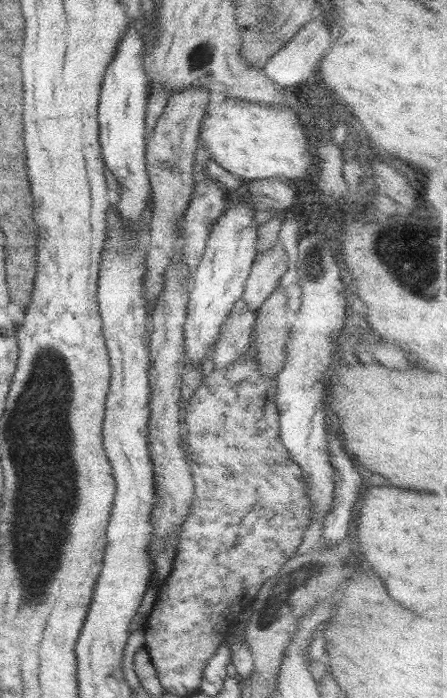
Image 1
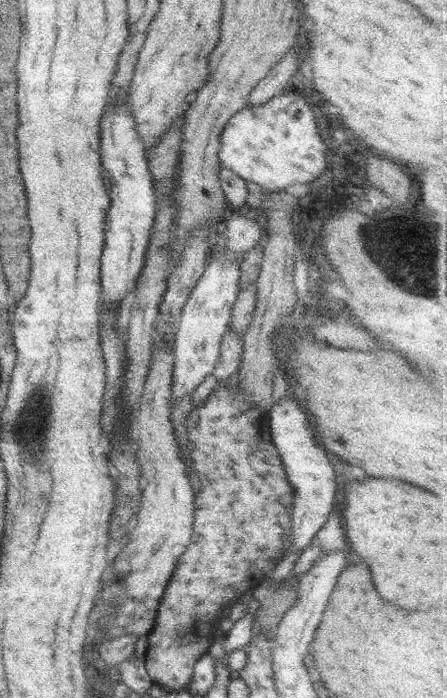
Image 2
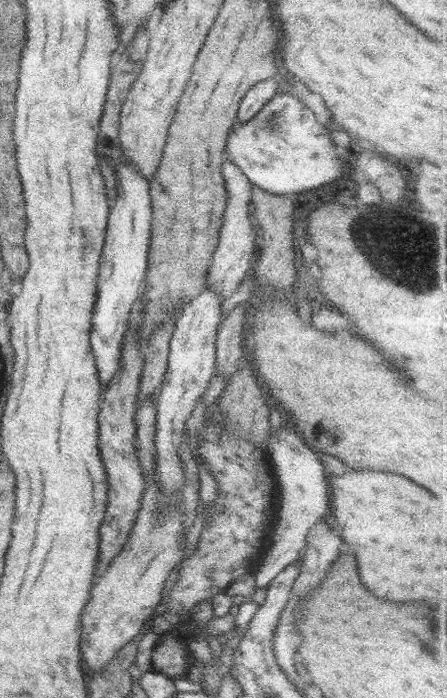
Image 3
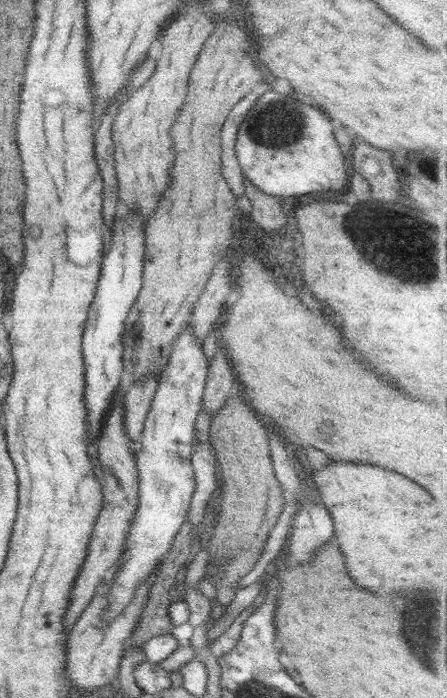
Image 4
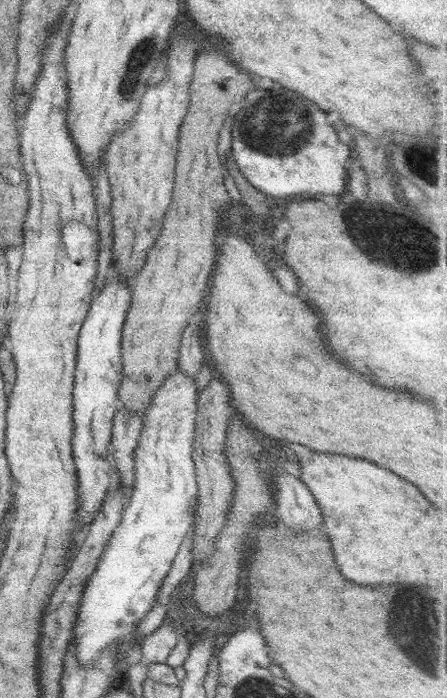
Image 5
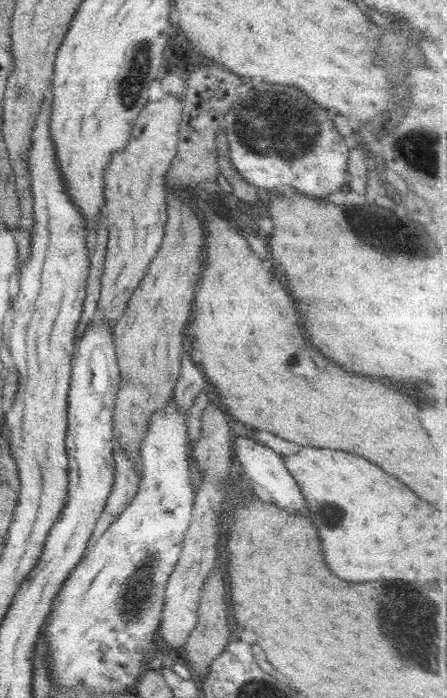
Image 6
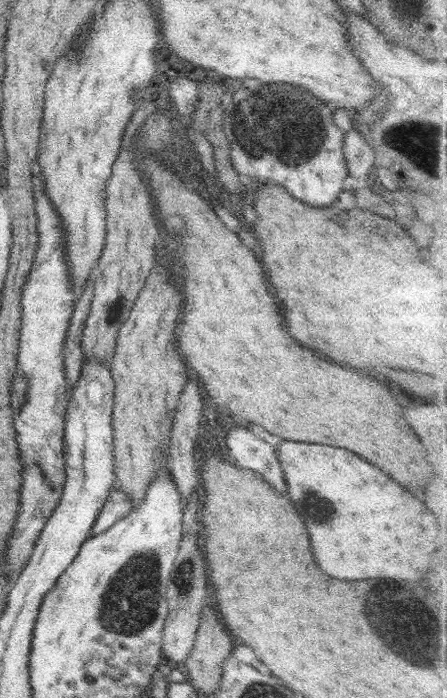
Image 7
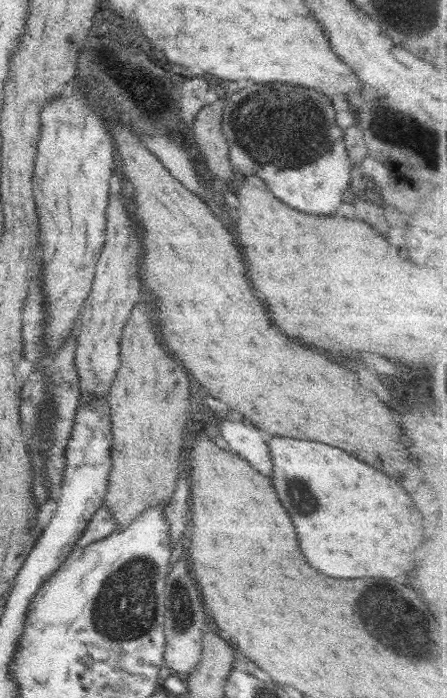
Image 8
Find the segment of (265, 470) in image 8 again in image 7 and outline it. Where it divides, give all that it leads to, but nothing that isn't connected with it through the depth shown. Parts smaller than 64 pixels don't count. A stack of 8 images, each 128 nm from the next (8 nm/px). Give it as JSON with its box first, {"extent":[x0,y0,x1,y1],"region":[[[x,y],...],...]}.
{"extent":[226,424,288,497],"region":[[[239,424],[228,431],[226,446],[235,464],[258,474],[280,493],[280,496],[288,497],[288,484],[284,479],[281,464],[274,454],[276,448]]]}

